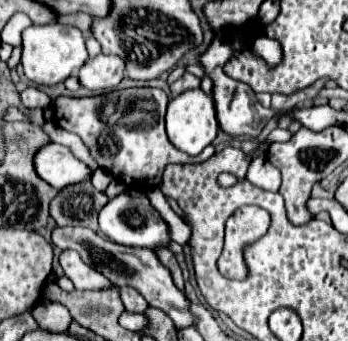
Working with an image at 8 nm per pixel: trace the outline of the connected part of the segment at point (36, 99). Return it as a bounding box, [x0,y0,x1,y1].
[21,88,51,108]

